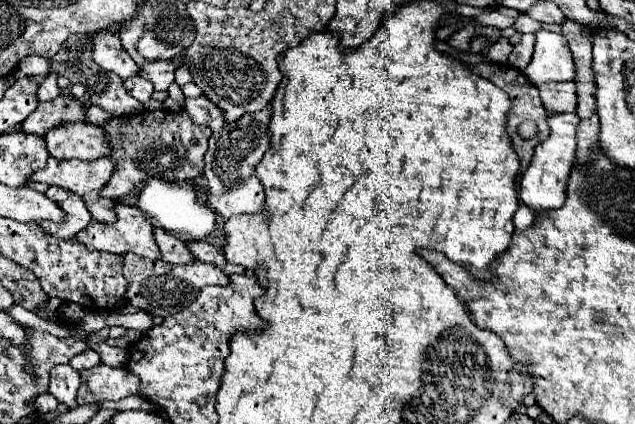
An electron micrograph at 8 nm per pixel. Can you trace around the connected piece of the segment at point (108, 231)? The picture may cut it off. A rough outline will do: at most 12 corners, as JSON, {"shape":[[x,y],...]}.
{"shape":[[115,205],[115,223],[77,233],[89,251],[159,259],[153,223],[137,207]]}

